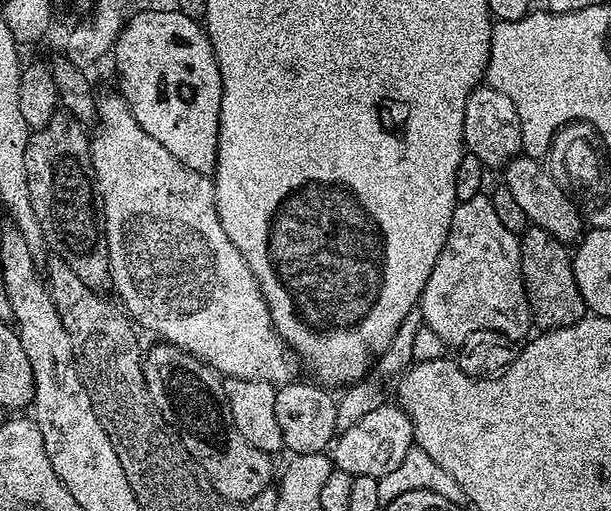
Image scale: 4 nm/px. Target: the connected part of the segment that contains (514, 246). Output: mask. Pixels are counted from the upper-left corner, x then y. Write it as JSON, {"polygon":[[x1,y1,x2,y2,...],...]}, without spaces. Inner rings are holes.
{"polygon":[[481,193,464,202,457,202,446,245,426,281,426,289,420,295,418,310,424,318,424,326,434,329,434,333,438,333,438,337,442,337,442,341,452,349,459,348,466,341,466,337,470,337,470,333,479,331,502,333,513,341,529,338,528,330,533,330,534,324,522,277,520,241,517,235,510,233,510,229,503,227,502,220,498,218,487,194]]}

